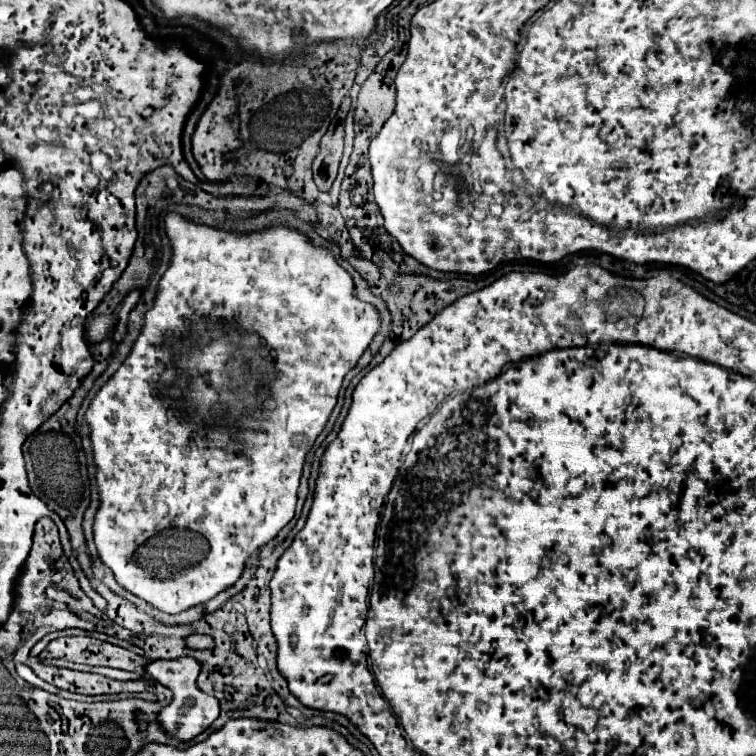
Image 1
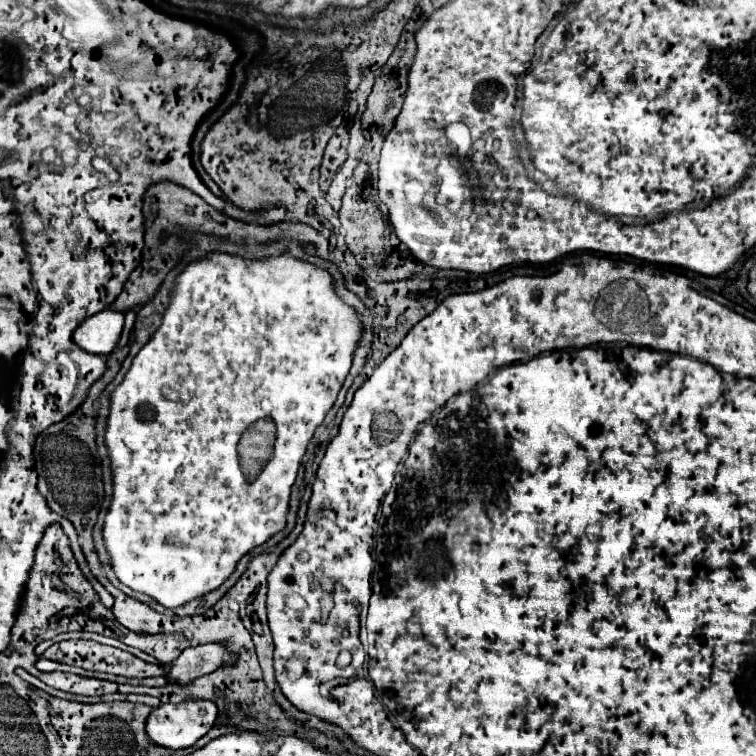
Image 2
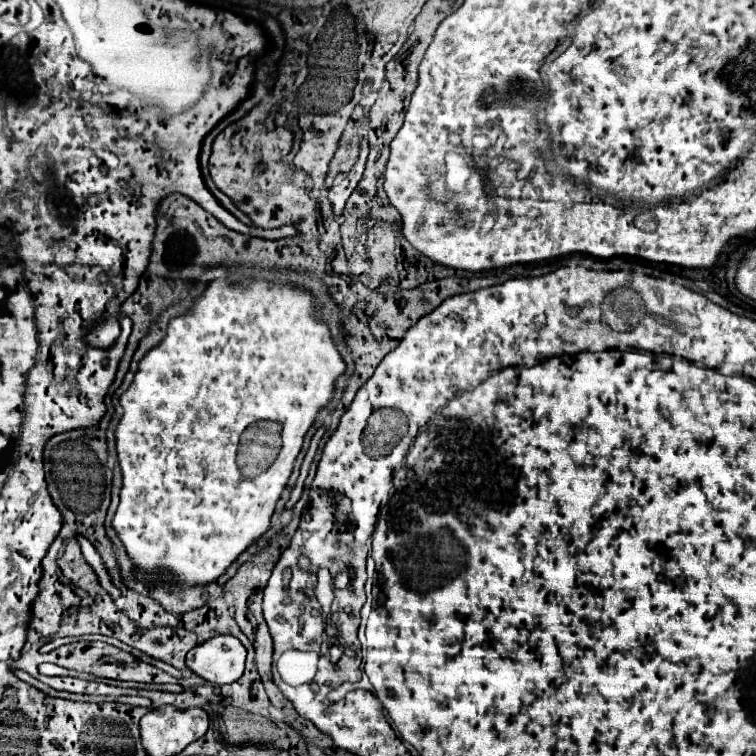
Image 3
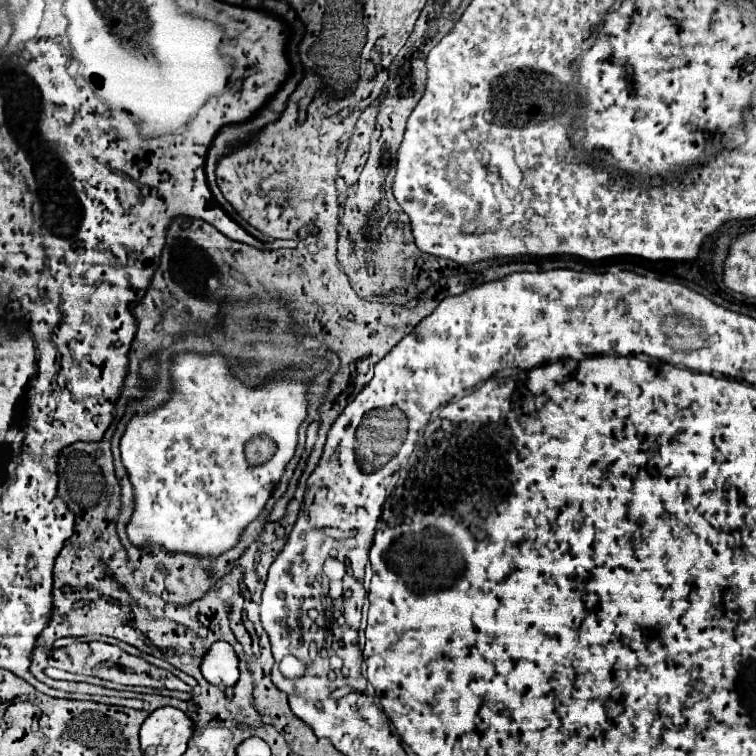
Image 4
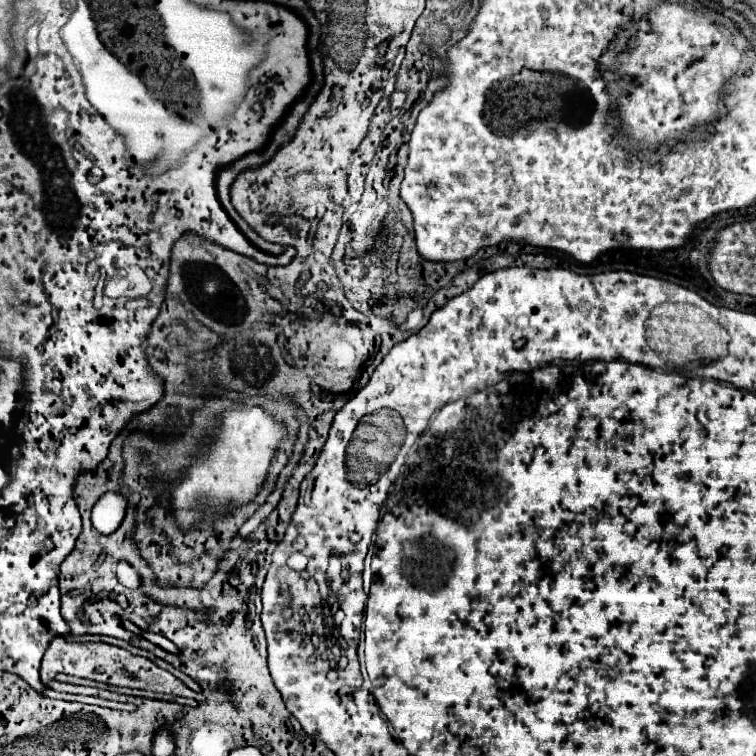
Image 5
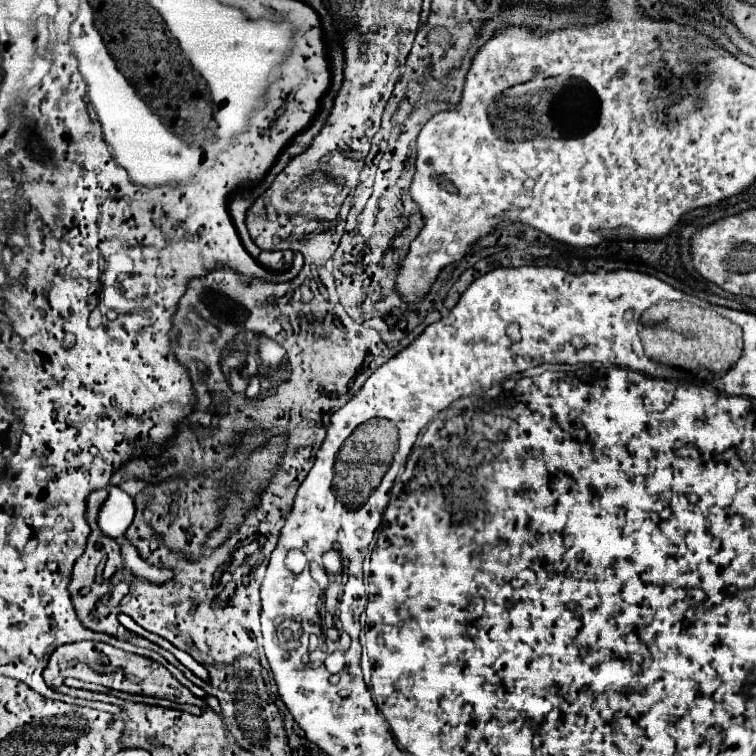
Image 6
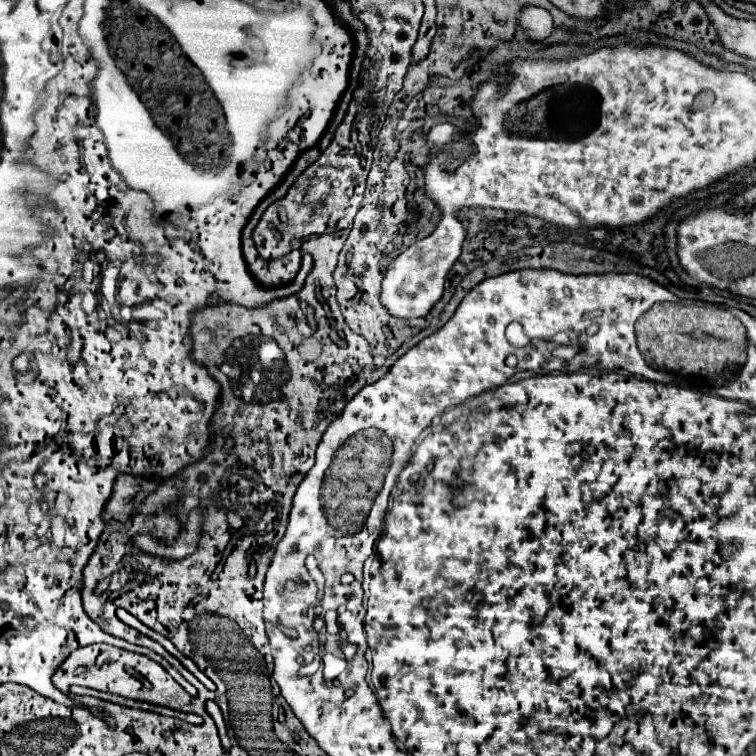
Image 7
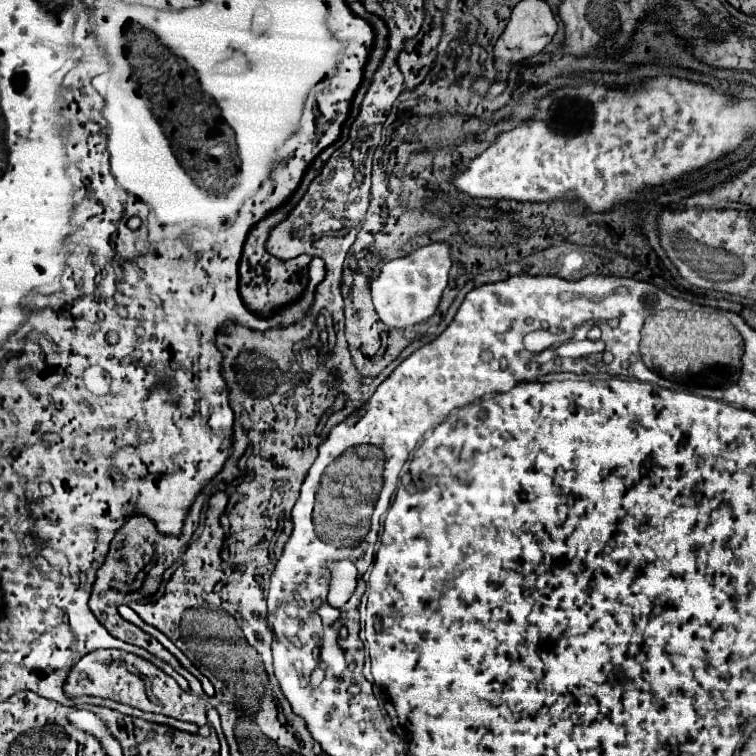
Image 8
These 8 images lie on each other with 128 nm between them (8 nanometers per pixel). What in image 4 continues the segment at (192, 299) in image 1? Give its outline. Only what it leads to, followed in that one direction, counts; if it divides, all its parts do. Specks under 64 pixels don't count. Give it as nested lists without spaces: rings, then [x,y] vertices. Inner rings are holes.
[[[180,354],[174,358],[172,362],[172,398],[162,406],[162,408],[156,408],[148,414],[138,414],[130,420],[130,424],[126,426],[126,432],[120,440],[120,450],[122,450],[122,462],[128,470],[128,476],[130,476],[130,482],[134,486],[134,492],[136,492],[136,498],[134,498],[134,514],[132,514],[132,520],[128,524],[128,536],[132,540],[132,544],[136,546],[142,546],[144,542],[152,542],[152,544],[162,544],[166,546],[166,550],[174,550],[174,552],[190,552],[190,554],[196,554],[196,556],[202,556],[202,558],[210,558],[210,556],[218,556],[230,548],[234,548],[240,540],[240,534],[242,530],[262,512],[264,504],[268,502],[270,494],[272,494],[272,488],[276,486],[276,482],[280,480],[282,472],[284,472],[284,466],[292,460],[294,456],[294,450],[296,450],[296,442],[298,442],[298,426],[302,424],[302,420],[306,418],[306,380],[302,380],[304,376],[312,378],[316,374],[320,374],[322,366],[326,362],[324,360],[316,360],[312,364],[312,368],[308,370],[296,370],[296,372],[284,372],[286,376],[282,376],[280,380],[274,380],[274,382],[268,382],[266,386],[262,388],[246,388],[240,380],[232,378],[230,372],[228,372],[228,366],[226,366],[226,360],[224,356],[220,354],[210,354],[210,356],[200,356],[200,354]],[[254,438],[270,438],[274,444],[276,444],[276,452],[274,456],[264,462],[264,464],[258,464],[258,466],[252,466],[246,456],[244,456],[244,446],[254,440]]]

